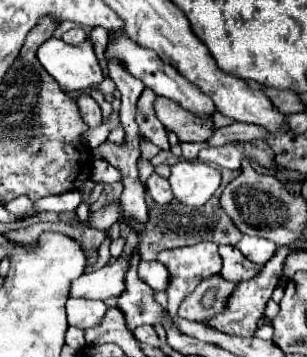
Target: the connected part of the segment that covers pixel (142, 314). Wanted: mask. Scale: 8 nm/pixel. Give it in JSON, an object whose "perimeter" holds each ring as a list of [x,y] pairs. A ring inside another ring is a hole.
{"perimeter":[[[135,254],[135,260],[131,260],[131,268],[127,272],[127,292],[117,300],[117,306],[123,312],[129,330],[143,326],[143,324],[159,324],[159,316],[169,316],[155,302],[153,290],[147,288],[147,284],[143,284],[137,278],[135,268],[137,268],[139,260],[141,258]]]}

